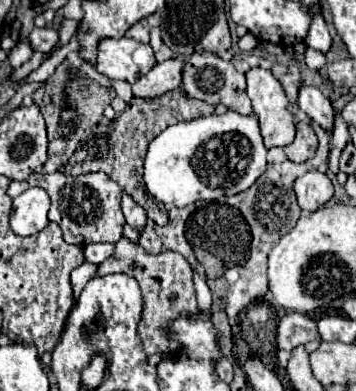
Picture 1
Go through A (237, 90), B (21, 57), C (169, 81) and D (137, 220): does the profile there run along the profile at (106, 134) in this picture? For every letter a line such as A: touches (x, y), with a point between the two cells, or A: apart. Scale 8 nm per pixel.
A: touches (197, 98)
B: apart
C: touches (159, 96)
D: touches (137, 203)

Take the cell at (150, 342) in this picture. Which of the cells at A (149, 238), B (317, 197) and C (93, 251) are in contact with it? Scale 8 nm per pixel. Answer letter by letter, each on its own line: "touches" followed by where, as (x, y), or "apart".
A: touches (149, 252)
B: apart
C: touches (110, 257)

